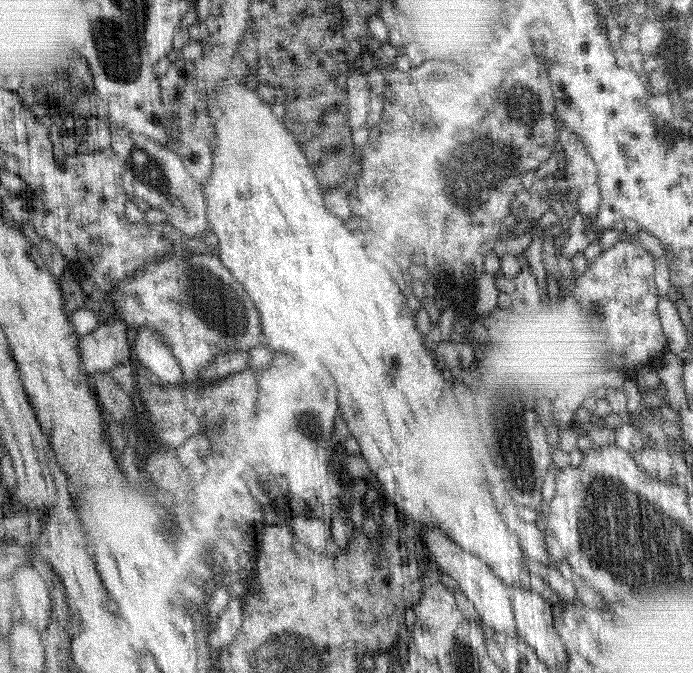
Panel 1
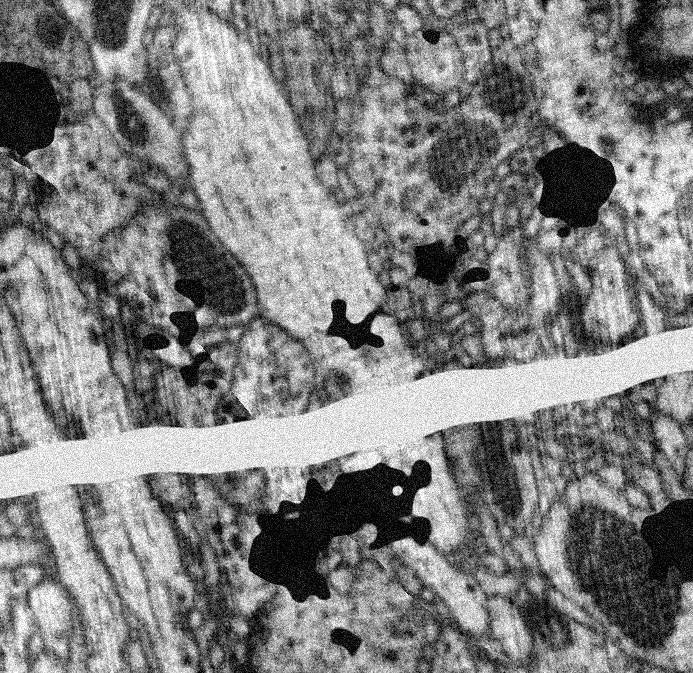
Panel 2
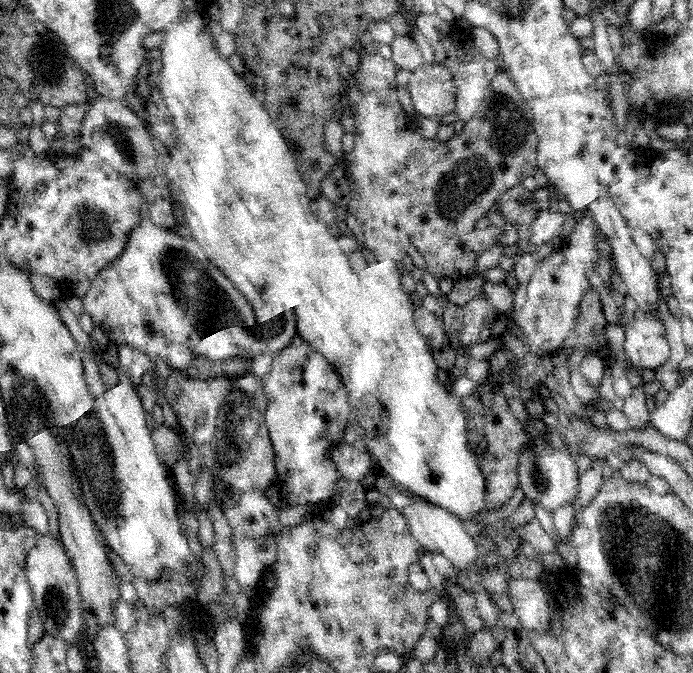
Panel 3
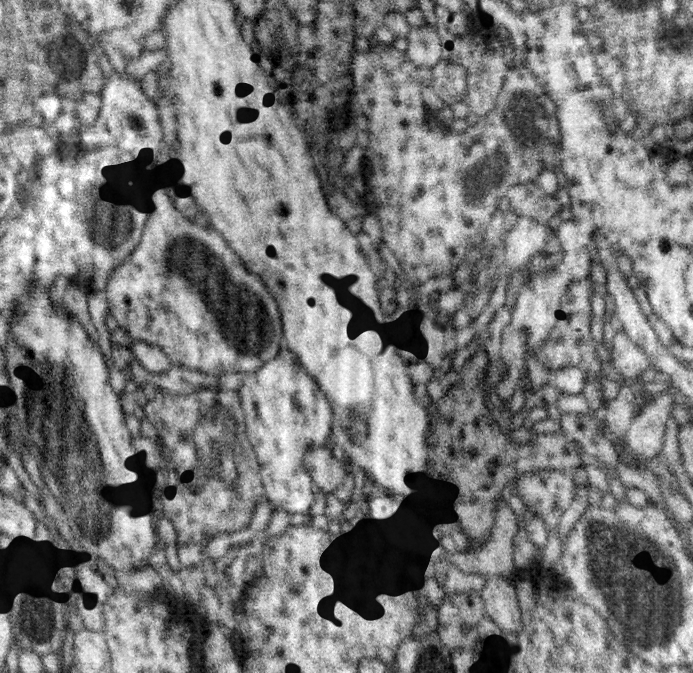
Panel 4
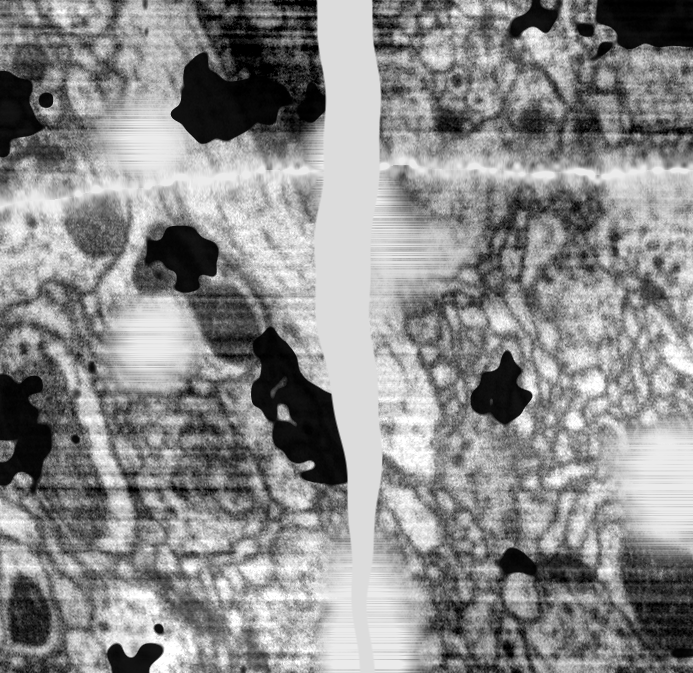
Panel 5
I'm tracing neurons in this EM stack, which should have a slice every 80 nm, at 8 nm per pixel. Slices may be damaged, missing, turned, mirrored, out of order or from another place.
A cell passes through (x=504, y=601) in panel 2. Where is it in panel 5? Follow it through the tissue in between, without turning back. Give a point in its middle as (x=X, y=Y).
(x=519, y=591)

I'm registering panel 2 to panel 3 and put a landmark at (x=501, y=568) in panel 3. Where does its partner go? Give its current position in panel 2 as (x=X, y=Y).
(x=471, y=584)

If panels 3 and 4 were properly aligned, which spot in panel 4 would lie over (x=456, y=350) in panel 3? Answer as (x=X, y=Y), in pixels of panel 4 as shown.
(x=437, y=358)

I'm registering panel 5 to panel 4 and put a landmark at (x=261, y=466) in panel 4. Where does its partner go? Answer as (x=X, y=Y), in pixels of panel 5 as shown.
(x=255, y=465)

